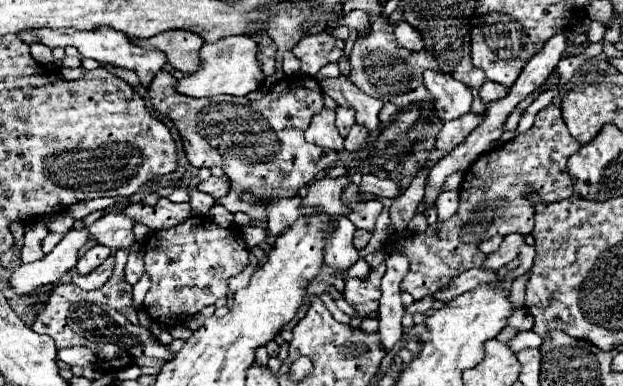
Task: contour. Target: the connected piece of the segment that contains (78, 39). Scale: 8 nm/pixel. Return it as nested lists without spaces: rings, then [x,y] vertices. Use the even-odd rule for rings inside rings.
[[[29,29],[29,31],[21,31],[19,39],[27,45],[31,43],[43,43],[51,49],[55,47],[75,47],[83,57],[91,57],[95,61],[101,63],[109,63],[113,67],[121,67],[121,69],[129,69],[135,71],[141,85],[149,87],[149,81],[155,77],[157,71],[161,71],[161,67],[165,65],[165,55],[161,51],[149,51],[149,49],[141,49],[137,45],[133,45],[127,35],[123,35],[121,31],[115,29],[93,29],[93,31],[79,31],[79,29]]]

